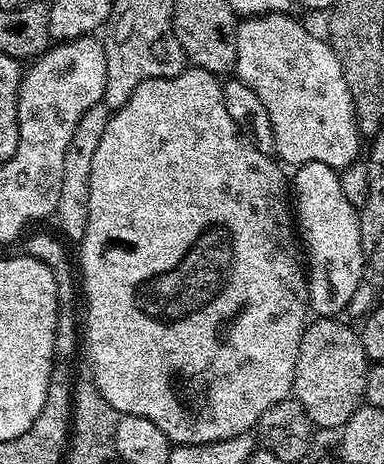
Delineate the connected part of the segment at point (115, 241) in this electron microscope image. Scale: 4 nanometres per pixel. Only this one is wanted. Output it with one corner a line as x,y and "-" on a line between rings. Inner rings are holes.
187,67
185,71
176,74
175,77
152,77
133,91
132,96
124,106
112,112
108,126
104,130
104,135
100,137
100,143
96,154
92,157
92,178
88,186
88,230
84,230
84,238
80,242
82,248
82,276
80,272
80,284
86,287
86,324
84,320
84,348
90,351
88,362
94,371
94,384
100,390
104,402
112,406
122,416
135,416
136,418
148,418
170,439
171,445
175,444
207,444
217,440
227,440
236,438
240,434
257,429
258,420
266,410
271,409
276,402
289,397
294,391
294,375
296,374
296,358
300,354
300,342
302,332
308,323
308,272
304,267
303,257
300,255
300,240
296,235
296,220
292,215
292,204
288,199
288,176
281,172
279,161
274,156
265,156
248,142
248,138
232,122
232,117
228,115
228,106
224,106
224,94
222,93
223,81
215,73
203,68
-
174,376
187,376
196,387
202,391
202,396
206,399
206,409
199,414
198,420
193,420
186,413
186,408
182,405
180,397
174,393

